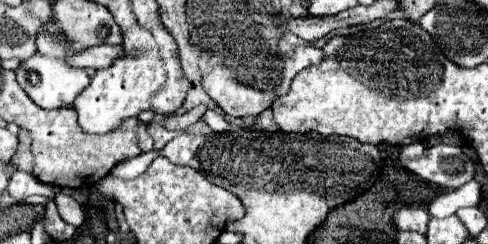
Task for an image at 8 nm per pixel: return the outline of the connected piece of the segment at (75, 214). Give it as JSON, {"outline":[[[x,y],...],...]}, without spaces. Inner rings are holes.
{"outline":[[[58,189],[54,201],[56,201],[56,205],[58,205],[58,213],[60,213],[60,217],[62,217],[66,223],[70,223],[70,225],[74,225],[74,227],[80,227],[80,225],[84,223],[84,211],[82,211],[82,205],[76,203],[70,195],[64,195],[64,193]]]}

